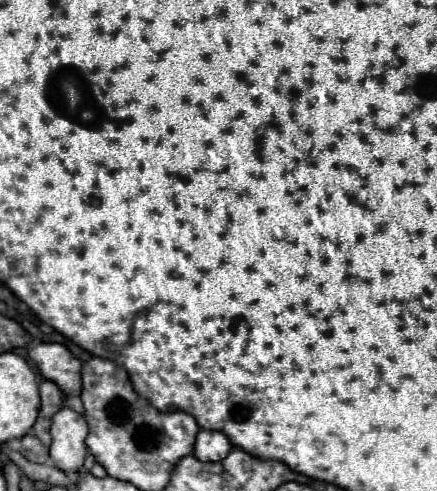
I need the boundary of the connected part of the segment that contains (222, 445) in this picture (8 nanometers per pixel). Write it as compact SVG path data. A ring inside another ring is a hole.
M200 431L194 443L194 457L200 461L222 461L228 457L232 443L224 433Z

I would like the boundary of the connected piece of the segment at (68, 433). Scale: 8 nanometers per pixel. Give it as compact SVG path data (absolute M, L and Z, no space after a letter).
M62 407L52 417L50 433L52 433L50 457L54 465L66 473L78 471L88 453L84 443L88 435L88 425L84 417L70 407Z

